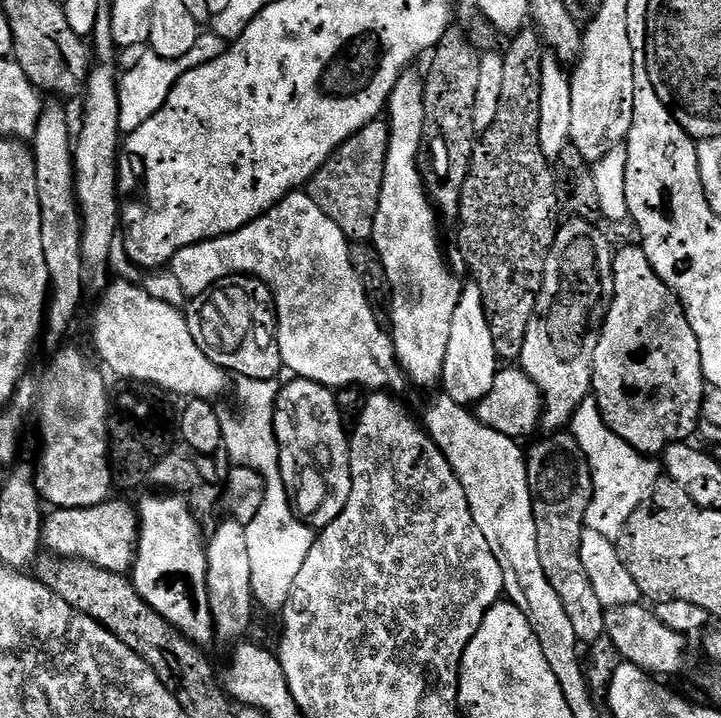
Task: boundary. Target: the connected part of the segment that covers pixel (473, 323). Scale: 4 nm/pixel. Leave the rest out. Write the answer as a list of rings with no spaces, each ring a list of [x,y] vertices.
[[[475,282],[461,287],[458,310],[454,310],[454,322],[450,328],[450,346],[444,363],[443,395],[456,404],[475,406],[494,386],[498,371],[498,357],[494,350],[494,338],[490,338],[490,322],[486,318],[482,290]]]

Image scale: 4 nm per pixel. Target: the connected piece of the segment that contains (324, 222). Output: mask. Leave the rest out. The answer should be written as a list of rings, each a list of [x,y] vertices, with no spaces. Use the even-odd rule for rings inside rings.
[[[293,190],[269,212],[244,228],[231,232],[229,236],[215,236],[212,240],[202,240],[199,244],[178,250],[178,254],[174,254],[172,259],[170,271],[177,286],[188,298],[201,296],[227,276],[243,274],[262,281],[276,301],[280,362],[287,371],[288,368],[292,371],[293,377],[318,382],[333,390],[350,385],[352,380],[371,385],[399,386],[400,375],[397,375],[396,367],[392,364],[392,354],[396,348],[390,348],[388,340],[380,336],[371,313],[364,306],[365,297],[361,295],[357,283],[361,273],[352,265],[348,247],[348,237],[342,234],[342,230],[338,230],[333,220],[322,214],[322,210],[318,210],[307,191]]]

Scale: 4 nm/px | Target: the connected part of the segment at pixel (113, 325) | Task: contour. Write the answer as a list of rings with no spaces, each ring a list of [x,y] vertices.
[[[113,279],[113,284],[100,296],[100,305],[96,308],[96,321],[92,324],[92,340],[96,343],[96,352],[103,367],[109,373],[121,376],[124,380],[141,380],[144,384],[157,384],[168,392],[177,392],[183,398],[215,401],[224,391],[229,391],[230,376],[223,368],[219,368],[194,342],[194,334],[190,334],[188,317],[172,304],[151,296],[139,283],[132,283],[123,279]]]

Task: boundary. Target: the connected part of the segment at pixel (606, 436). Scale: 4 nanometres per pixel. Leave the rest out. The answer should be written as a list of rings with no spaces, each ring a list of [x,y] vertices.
[[[594,402],[581,404],[572,417],[570,432],[592,468],[592,505],[586,510],[585,525],[616,541],[626,522],[630,522],[630,514],[644,504],[652,493],[652,487],[662,478],[661,461],[649,459],[631,448],[625,440],[615,439],[604,421],[604,415],[600,413],[600,407]]]

